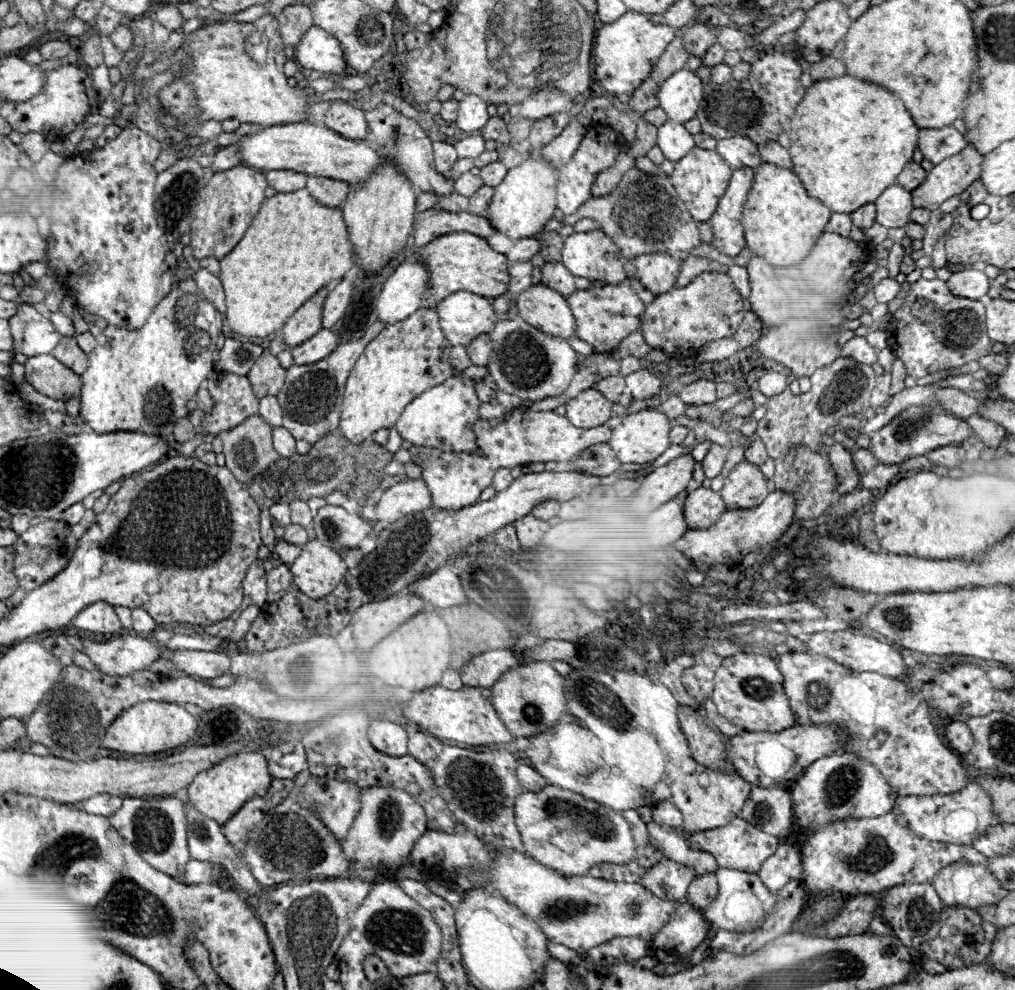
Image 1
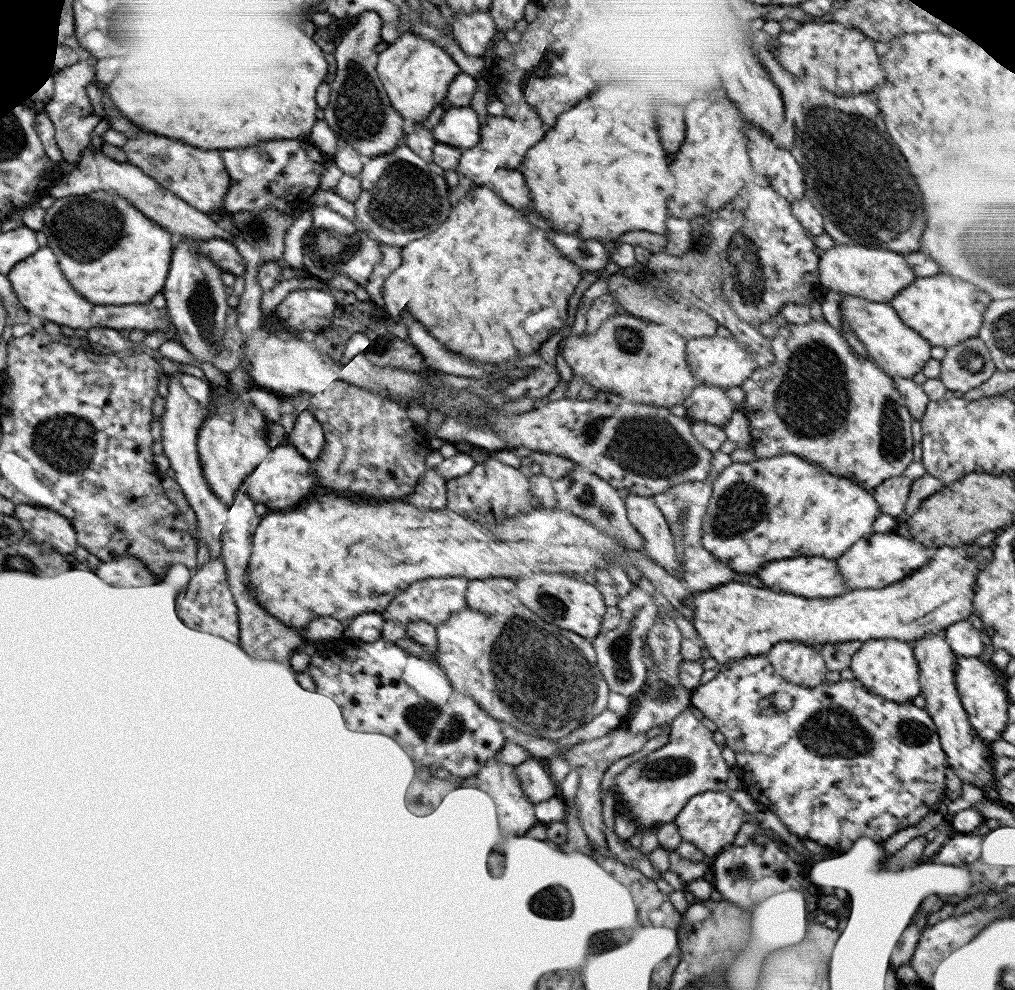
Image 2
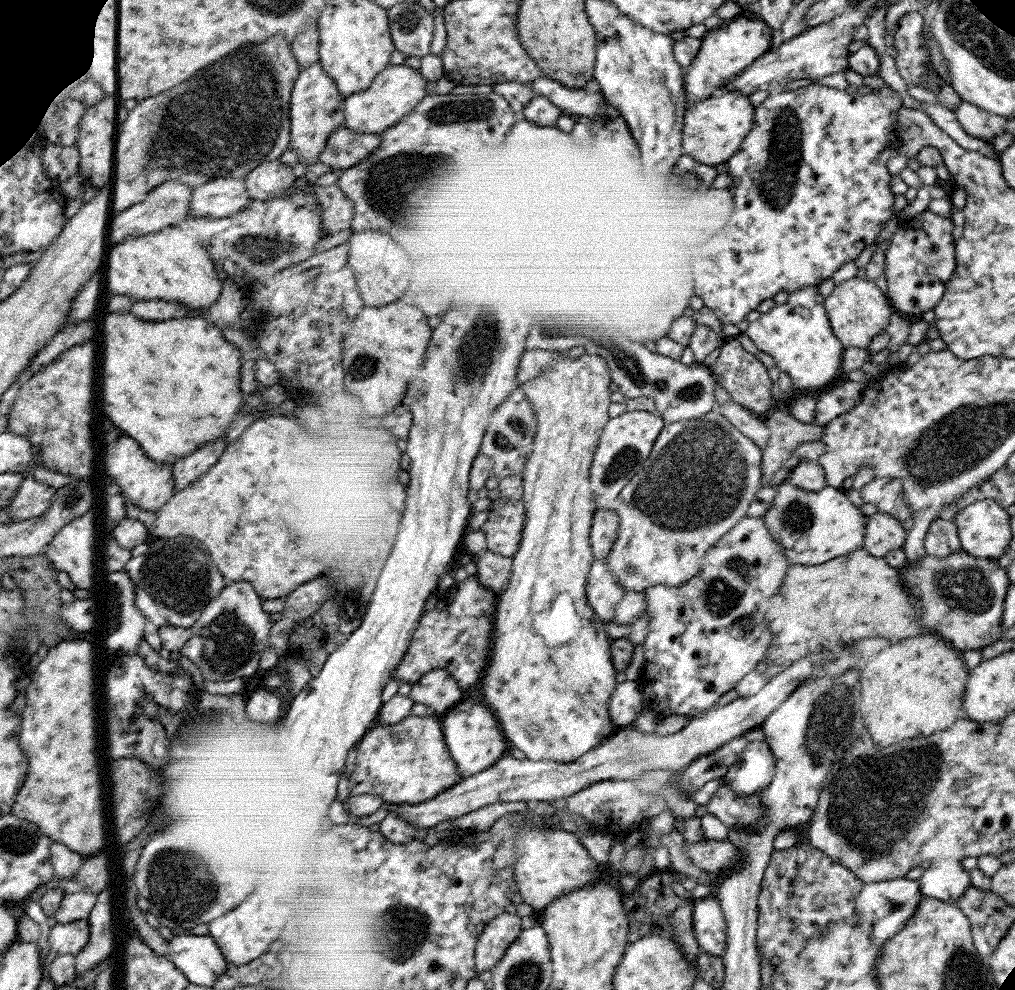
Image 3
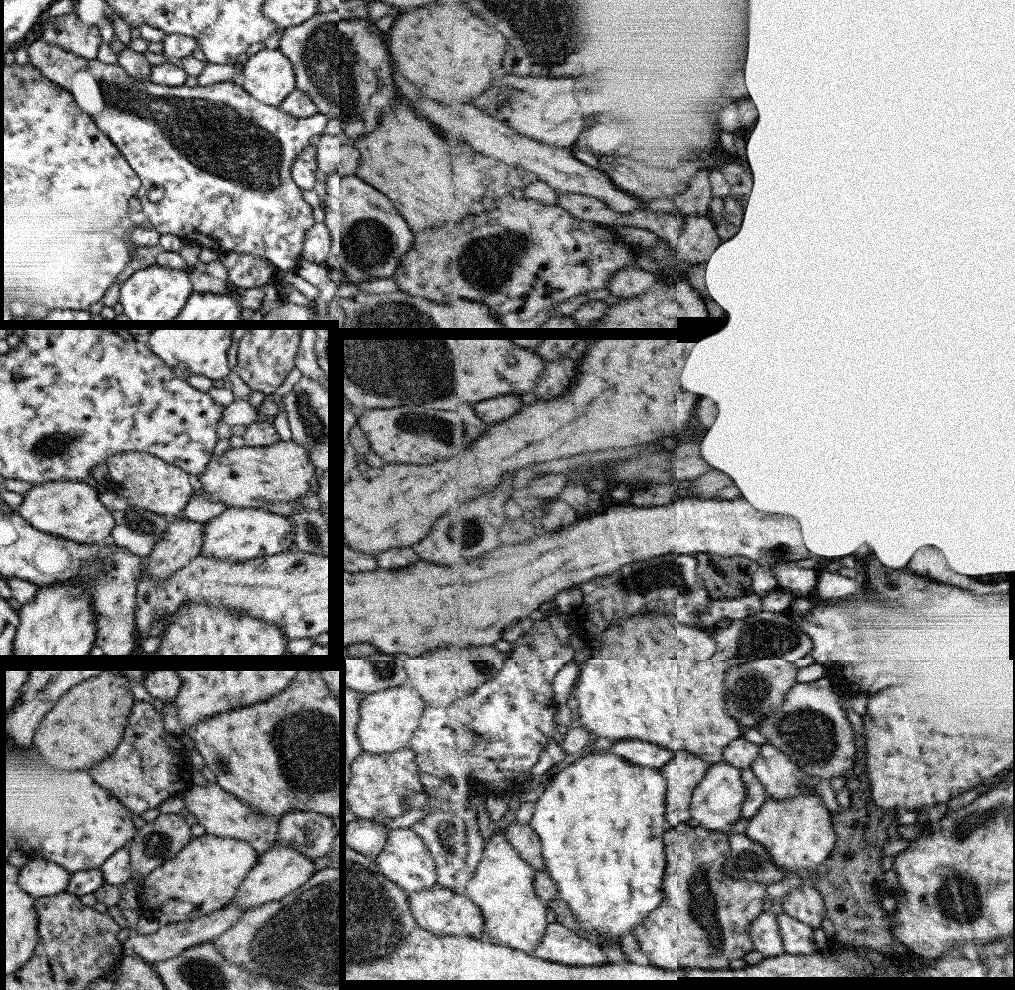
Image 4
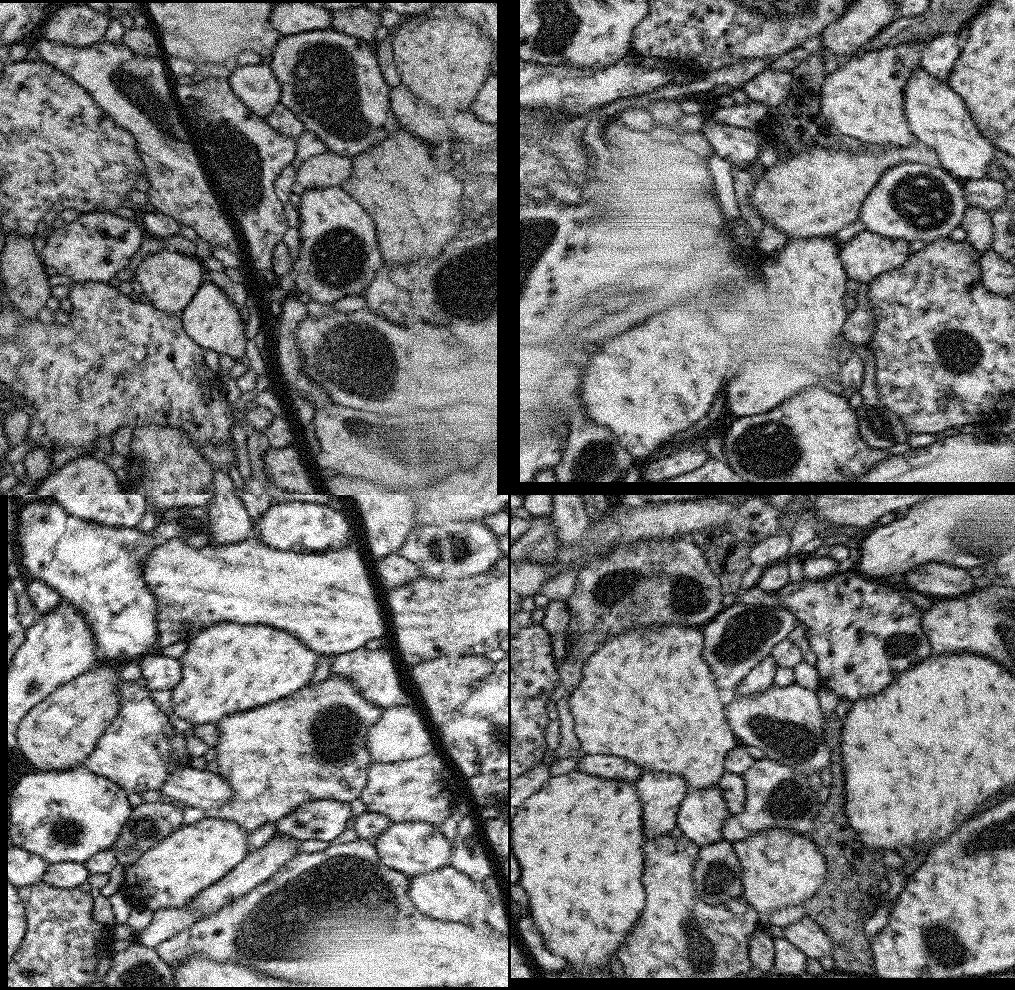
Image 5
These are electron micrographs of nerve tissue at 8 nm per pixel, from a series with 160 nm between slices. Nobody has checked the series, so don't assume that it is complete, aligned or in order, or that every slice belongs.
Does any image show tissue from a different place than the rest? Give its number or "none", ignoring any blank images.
1

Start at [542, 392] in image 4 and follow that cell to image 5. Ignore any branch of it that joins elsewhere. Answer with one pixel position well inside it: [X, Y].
[596, 461]

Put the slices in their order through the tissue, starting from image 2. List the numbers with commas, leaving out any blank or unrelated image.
2, 3, 4, 5

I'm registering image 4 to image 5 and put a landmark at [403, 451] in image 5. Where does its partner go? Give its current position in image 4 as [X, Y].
[447, 443]

